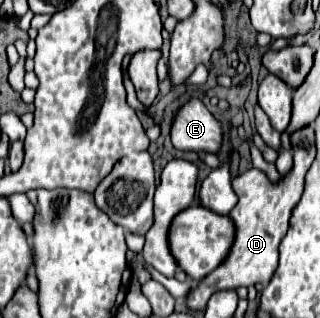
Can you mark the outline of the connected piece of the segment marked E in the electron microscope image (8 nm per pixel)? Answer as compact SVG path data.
M195 98L177 112L171 126L171 140L179 150L219 154L223 144L223 126L205 108L205 104Z

